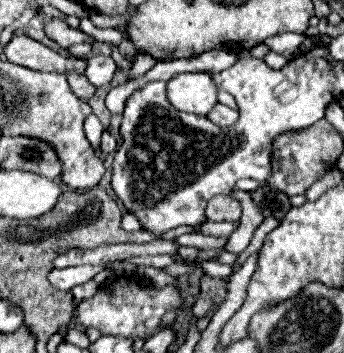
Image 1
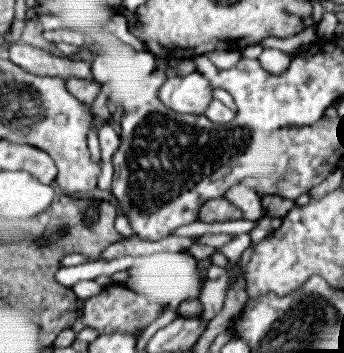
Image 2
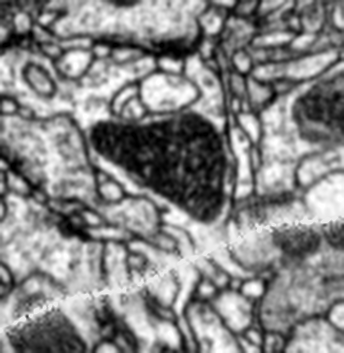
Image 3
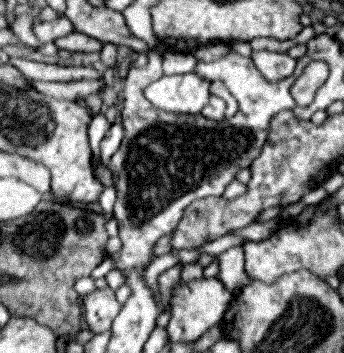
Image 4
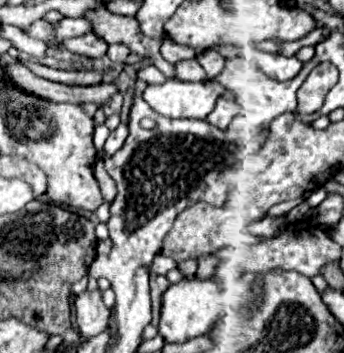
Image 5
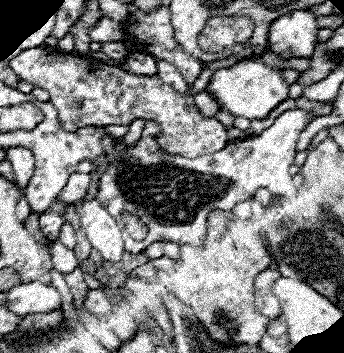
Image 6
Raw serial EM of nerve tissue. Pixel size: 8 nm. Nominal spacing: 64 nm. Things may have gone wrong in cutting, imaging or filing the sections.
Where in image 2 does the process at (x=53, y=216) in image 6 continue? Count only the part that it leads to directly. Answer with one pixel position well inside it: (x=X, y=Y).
(x=226, y=59)

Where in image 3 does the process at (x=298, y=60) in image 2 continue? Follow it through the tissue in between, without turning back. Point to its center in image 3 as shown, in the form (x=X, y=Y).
(x=180, y=161)

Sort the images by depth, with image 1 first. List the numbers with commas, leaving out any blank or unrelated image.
1, 2, 3, 4, 5, 6

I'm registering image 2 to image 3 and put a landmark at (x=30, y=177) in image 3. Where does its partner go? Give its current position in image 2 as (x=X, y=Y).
(x=318, y=178)

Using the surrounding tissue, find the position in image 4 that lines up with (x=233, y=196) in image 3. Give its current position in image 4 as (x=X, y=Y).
(x=115, y=197)

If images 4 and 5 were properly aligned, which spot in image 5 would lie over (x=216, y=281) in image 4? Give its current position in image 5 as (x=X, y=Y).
(x=209, y=290)

